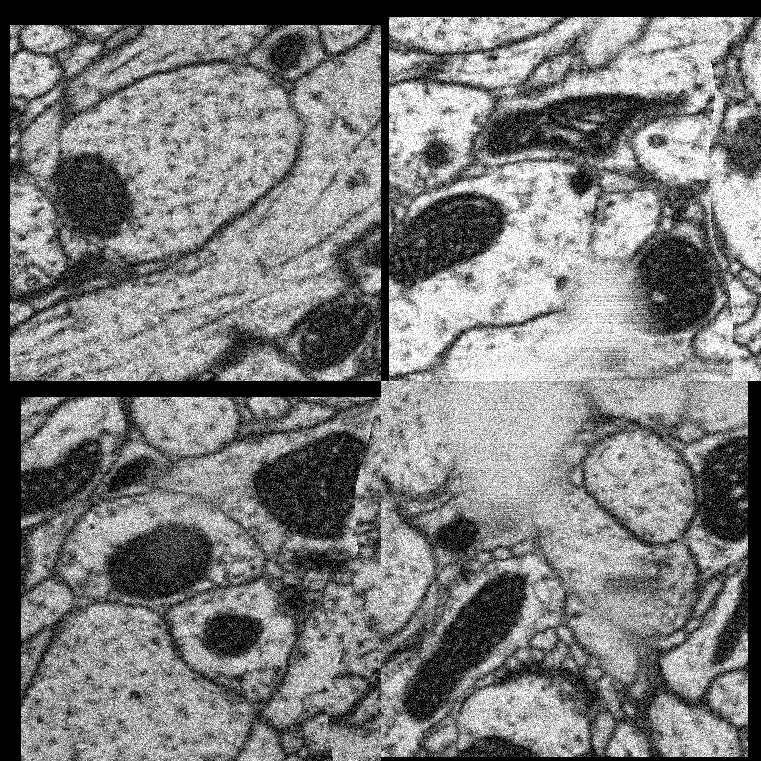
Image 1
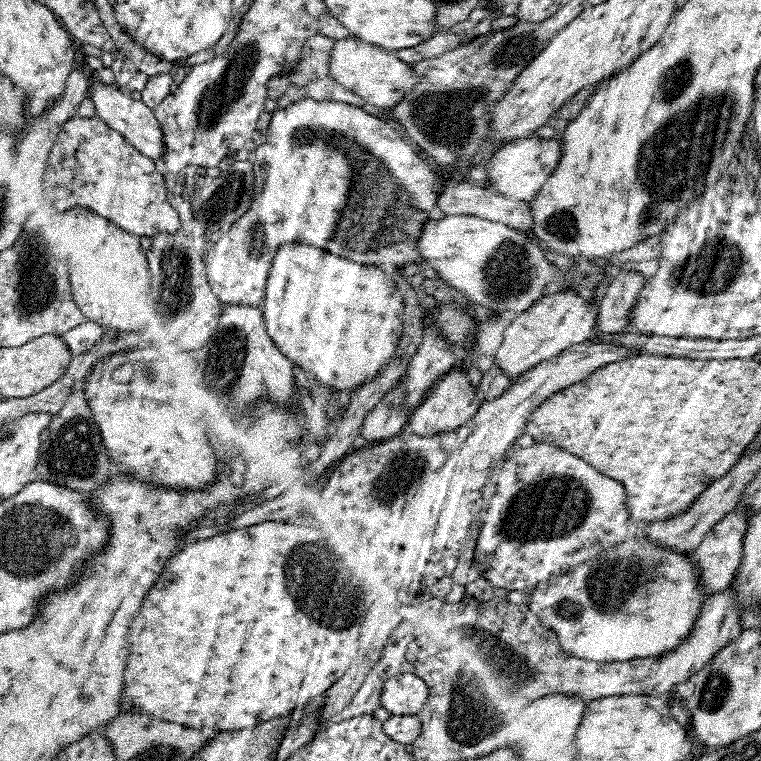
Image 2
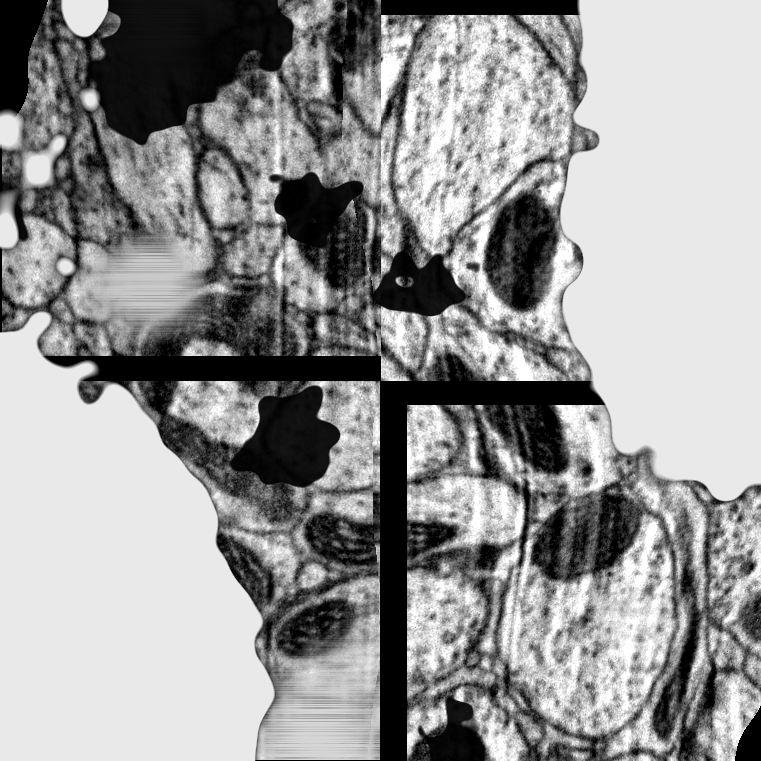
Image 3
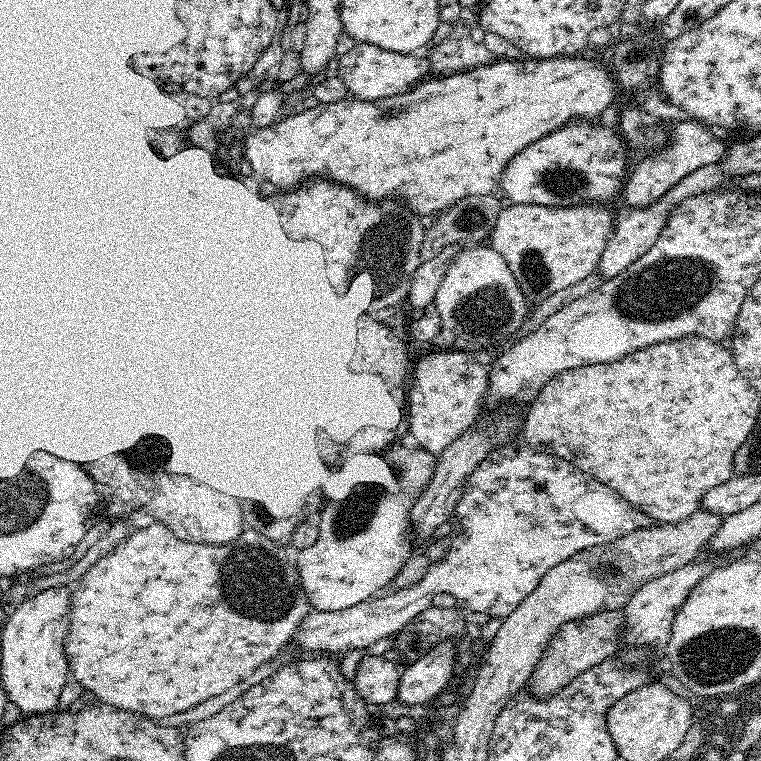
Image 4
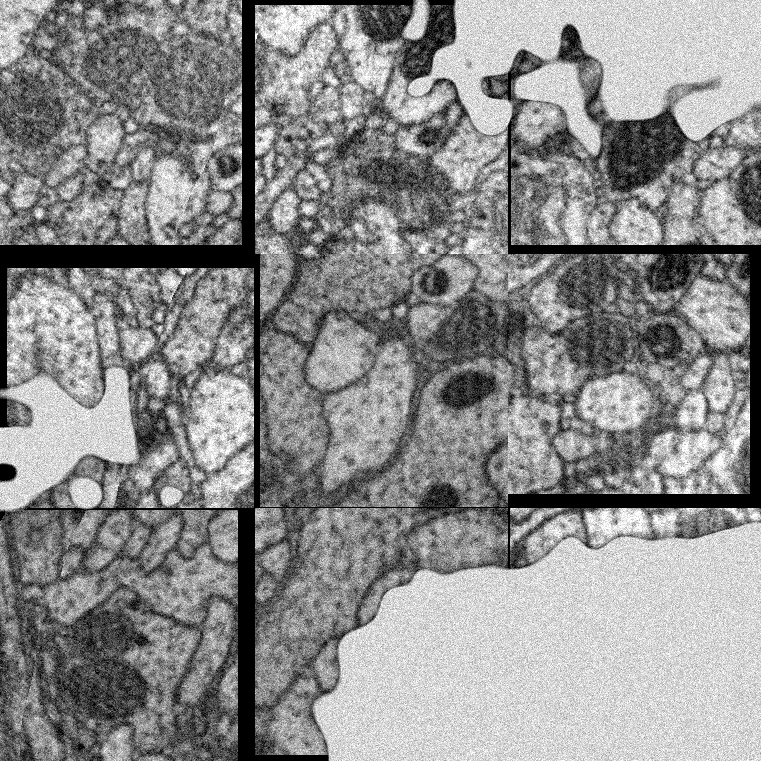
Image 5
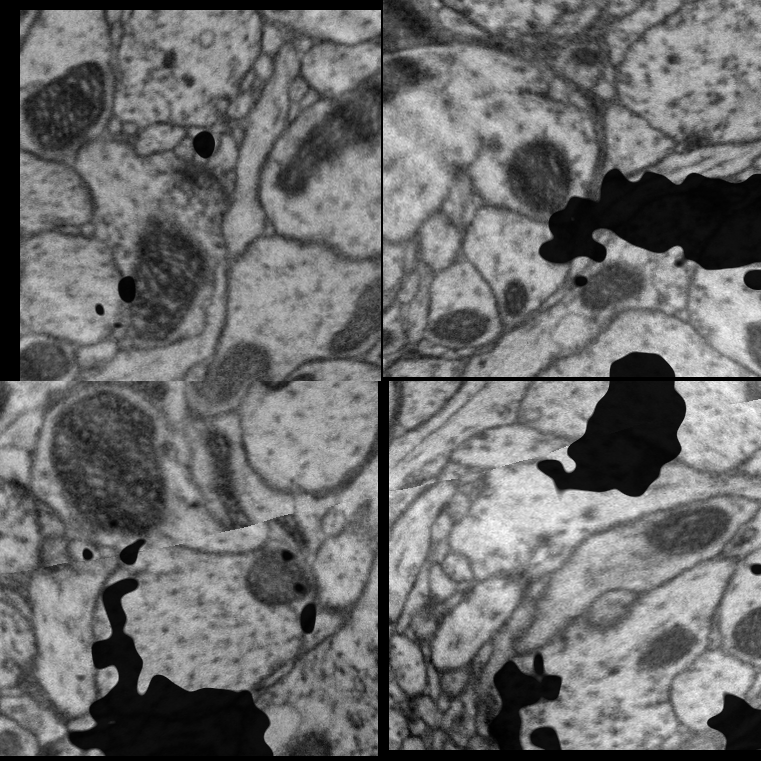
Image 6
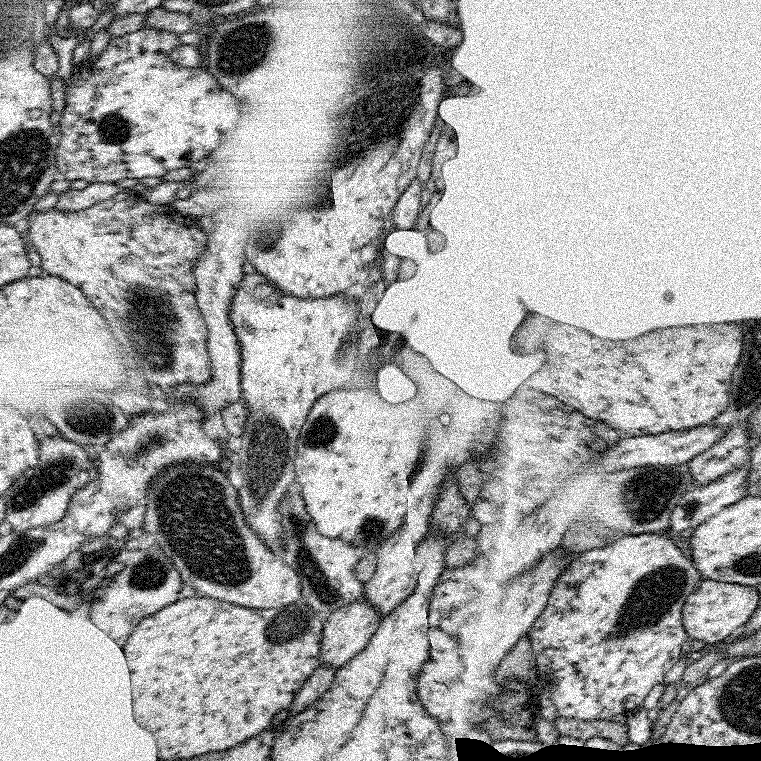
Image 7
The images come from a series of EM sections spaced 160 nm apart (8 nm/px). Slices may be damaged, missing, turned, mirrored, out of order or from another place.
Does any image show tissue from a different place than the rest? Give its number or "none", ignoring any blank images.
5

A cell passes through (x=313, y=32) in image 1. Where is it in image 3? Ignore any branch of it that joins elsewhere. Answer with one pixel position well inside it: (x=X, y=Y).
(x=661, y=720)

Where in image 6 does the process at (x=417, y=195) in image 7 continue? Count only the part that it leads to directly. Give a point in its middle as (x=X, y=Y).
(x=440, y=244)

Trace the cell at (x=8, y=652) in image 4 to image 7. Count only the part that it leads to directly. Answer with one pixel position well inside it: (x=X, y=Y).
(x=104, y=619)

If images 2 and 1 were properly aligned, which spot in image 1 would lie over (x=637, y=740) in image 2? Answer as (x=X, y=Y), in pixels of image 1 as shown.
(x=166, y=418)

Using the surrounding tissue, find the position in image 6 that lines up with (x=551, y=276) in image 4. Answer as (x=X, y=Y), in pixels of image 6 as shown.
(x=530, y=281)

